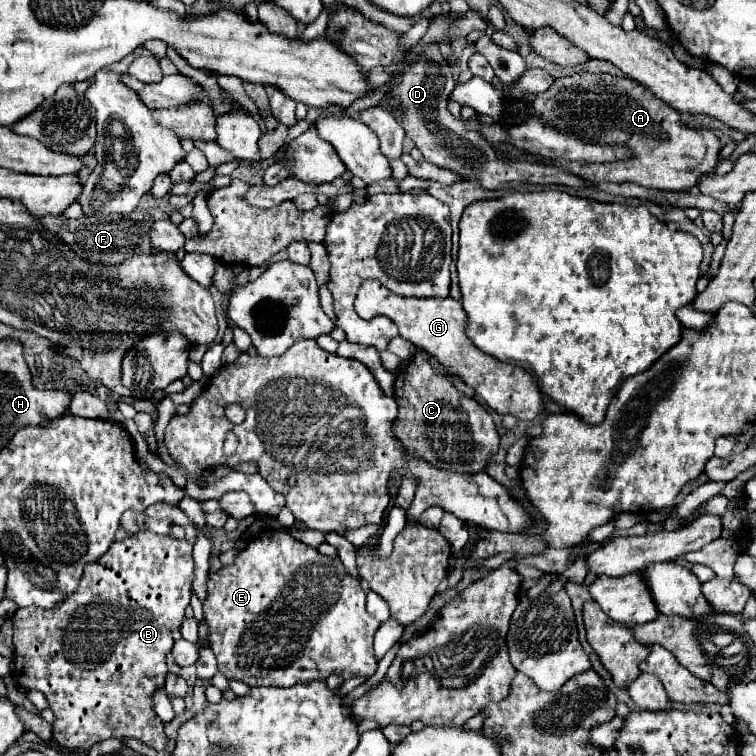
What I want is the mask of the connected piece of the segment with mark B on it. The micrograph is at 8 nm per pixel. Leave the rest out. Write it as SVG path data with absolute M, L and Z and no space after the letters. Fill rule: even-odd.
M140 531L132 537L126 537L122 541L112 543L112 547L108 549L108 553L104 553L104 557L100 557L98 561L92 561L84 567L84 575L80 579L80 585L76 589L76 593L72 593L72 597L68 597L68 601L60 601L60 605L54 605L52 609L18 609L12 617L14 621L14 677L16 683L26 689L26 691L42 691L52 713L56 715L54 721L54 741L60 747L66 749L78 749L78 751L88 751L94 743L104 741L104 739L112 739L112 737L134 737L138 741L142 741L144 745L156 749L156 751L164 751L168 737L164 733L164 723L160 721L160 717L154 713L152 707L152 699L156 691L162 691L166 685L166 677L168 677L168 667L166 667L166 655L172 649L174 641L172 641L172 629L178 629L182 619L184 619L184 609L190 603L190 587L192 587L192 579L194 579L194 559L192 559L192 543L182 539L176 541L168 535L156 535L152 531Z

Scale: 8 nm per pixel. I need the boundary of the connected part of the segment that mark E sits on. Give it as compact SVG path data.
M266 529L262 531L256 539L252 539L236 557L236 561L228 567L218 569L216 573L210 573L208 577L208 597L204 599L204 621L208 625L208 639L206 645L214 651L216 659L218 659L218 671L222 675L226 675L228 679L236 679L242 681L250 687L294 687L298 683L308 683L308 681L324 681L330 675L338 675L344 681L352 679L352 677L372 677L378 669L378 661L372 649L372 641L374 641L374 633L378 629L378 621L374 617L368 615L366 611L366 591L360 587L358 581L354 581L340 559L330 559L320 555L314 547L294 539L292 535L288 535L284 529Z

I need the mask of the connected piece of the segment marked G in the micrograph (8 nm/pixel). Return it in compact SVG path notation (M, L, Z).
M364 281L364 285L358 291L358 297L356 297L356 313L362 319L372 319L376 315L390 317L398 325L400 335L404 339L408 339L414 345L436 355L448 371L458 373L486 401L486 405L492 411L496 411L498 415L514 415L520 421L534 421L534 419L542 417L544 395L540 395L538 385L534 383L532 375L526 369L520 369L518 365L496 361L496 357L492 357L492 355L476 349L476 345L472 345L472 339L466 335L468 313L464 313L464 307L460 305L460 301L456 301L452 297L448 297L448 299L398 297L398 295L390 293L378 281Z

